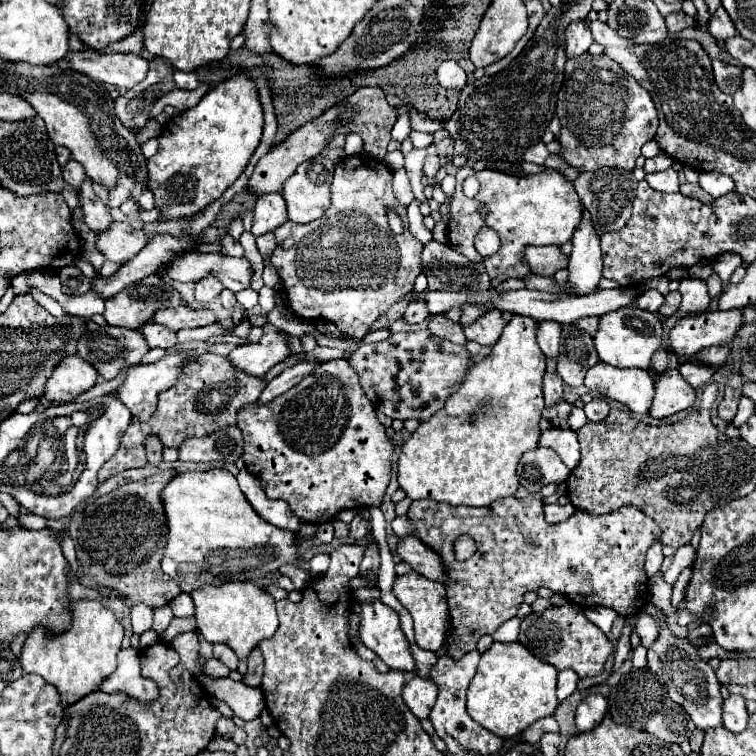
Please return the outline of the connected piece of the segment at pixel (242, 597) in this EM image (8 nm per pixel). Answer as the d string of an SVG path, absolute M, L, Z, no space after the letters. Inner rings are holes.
M251 581L221 583L221 585L203 585L191 593L195 605L197 631L209 643L225 643L239 657L239 673L247 673L245 659L253 647L259 645L265 637L271 637L277 631L279 619L275 615L275 599L261 587Z

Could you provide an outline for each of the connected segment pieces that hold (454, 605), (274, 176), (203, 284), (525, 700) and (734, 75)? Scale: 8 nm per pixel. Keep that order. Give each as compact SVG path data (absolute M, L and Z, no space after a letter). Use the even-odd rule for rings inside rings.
M529 495L525 499L503 497L479 509L453 507L449 503L437 501L413 501L407 511L407 517L413 525L413 535L441 555L443 567L449 575L445 589L451 623L443 644L449 647L447 657L451 657L453 661L459 661L467 651L477 649L477 641L481 635L493 635L503 621L515 617L517 609L523 603L523 595L527 591L537 591L539 587L561 593L583 609L603 605L615 609L623 617L641 611L641 605L645 605L647 601L649 579L643 571L645 553L653 545L653 541L661 539L661 529L651 517L641 513L637 507L625 505L615 513L607 513L603 517L587 517L587 513L575 511L575 515L567 521L547 525L543 517L543 503L535 501L541 497ZM459 535L469 535L477 543L477 553L463 563L459 563L453 555L453 543Z
M363 87L357 93L353 93L347 101L327 109L319 119L299 127L281 145L273 147L265 157L261 157L261 161L257 163L257 167L249 179L249 187L257 195L281 191L283 181L293 175L293 169L297 165L301 165L303 161L319 155L321 149L325 149L329 145L331 137L339 135L339 133L341 135L347 135L347 133L361 135L363 143L365 143L365 153L377 161L383 161L385 153L387 153L387 143L391 140L391 127L395 125L395 121L397 121L395 109L389 107L383 91L377 87Z
M209 273L205 279L197 281L195 287L195 307L205 307L211 299L215 299L219 293L223 291L223 285L219 279L213 277L213 273Z
M493 643L493 647L481 655L479 669L469 685L467 713L495 735L511 739L517 733L525 731L531 723L555 713L559 705L555 695L555 683L557 683L557 671L549 663L543 663L537 657L533 657L521 643Z
M713 61L713 73L715 73L717 85L727 95L733 95L737 91L737 87L741 85L741 67L739 65L723 63L723 61Z

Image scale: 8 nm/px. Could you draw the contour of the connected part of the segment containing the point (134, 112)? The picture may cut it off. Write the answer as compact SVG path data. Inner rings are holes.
M151 65L145 81L129 89L125 95L115 99L115 115L117 119L131 131L139 131L149 121L151 107L157 99L173 89L173 67L167 65L165 73L157 73L155 65Z

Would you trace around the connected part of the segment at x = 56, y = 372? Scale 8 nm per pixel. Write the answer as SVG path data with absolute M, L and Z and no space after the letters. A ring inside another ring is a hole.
M69 355L53 369L45 387L45 399L51 403L67 403L83 391L91 389L97 381L97 375L99 373L95 371L95 367L85 359L81 359L79 355Z

